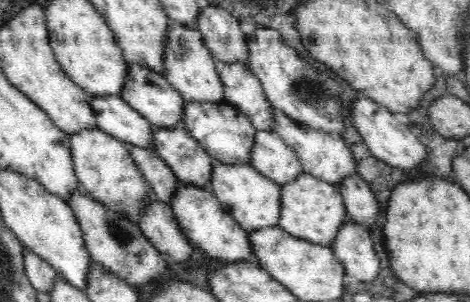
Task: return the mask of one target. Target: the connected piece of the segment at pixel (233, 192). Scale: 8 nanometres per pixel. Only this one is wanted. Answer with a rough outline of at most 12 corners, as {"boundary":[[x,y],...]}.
{"boundary":[[249,162],[212,163],[209,189],[246,232],[278,227],[282,188]]}

